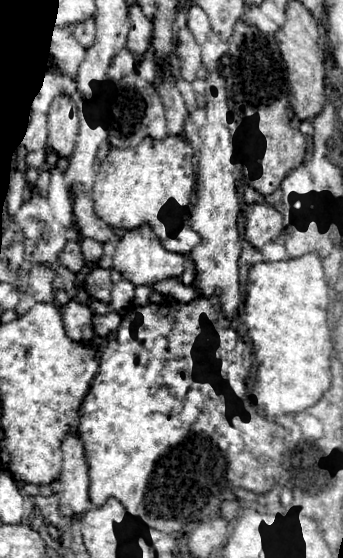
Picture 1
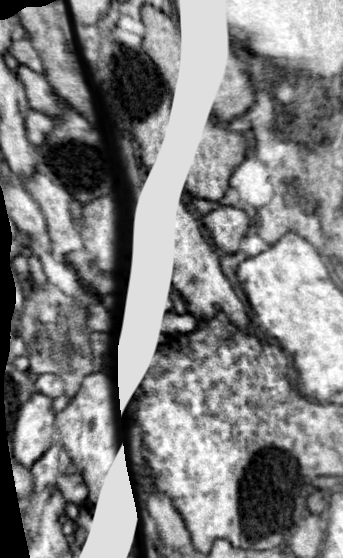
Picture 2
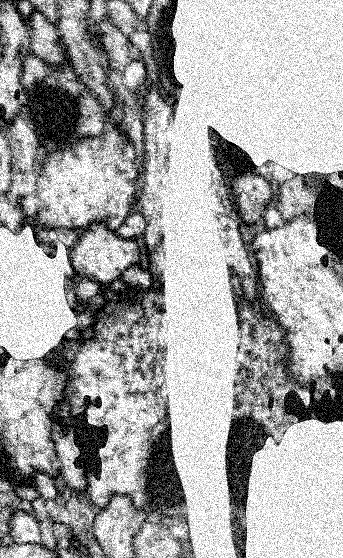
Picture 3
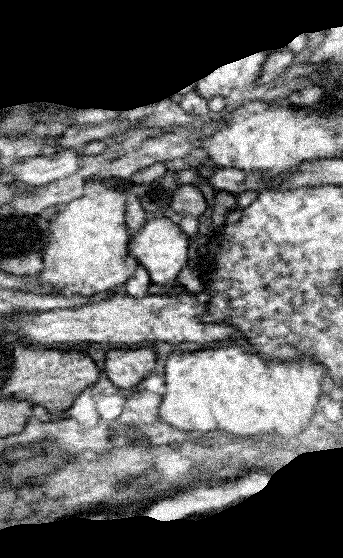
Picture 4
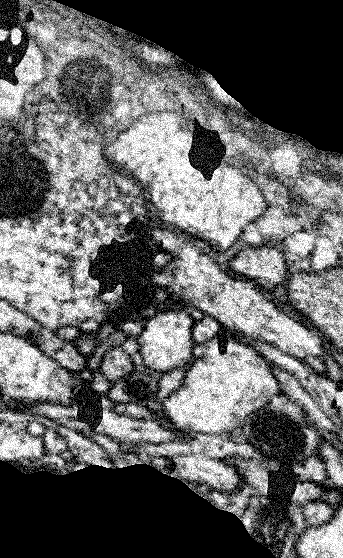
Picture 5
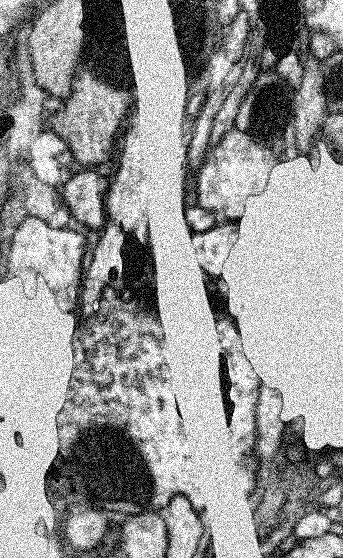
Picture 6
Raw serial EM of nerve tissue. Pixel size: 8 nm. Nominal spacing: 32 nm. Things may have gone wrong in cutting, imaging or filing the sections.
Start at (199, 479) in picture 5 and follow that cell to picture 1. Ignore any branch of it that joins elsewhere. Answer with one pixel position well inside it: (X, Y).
(63, 121)

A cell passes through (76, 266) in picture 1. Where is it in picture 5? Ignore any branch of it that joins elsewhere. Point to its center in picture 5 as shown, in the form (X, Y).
(141, 412)

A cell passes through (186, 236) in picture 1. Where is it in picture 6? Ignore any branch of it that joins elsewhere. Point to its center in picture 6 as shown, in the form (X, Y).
(197, 220)

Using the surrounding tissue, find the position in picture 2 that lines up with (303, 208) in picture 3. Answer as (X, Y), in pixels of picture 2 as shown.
(287, 226)

